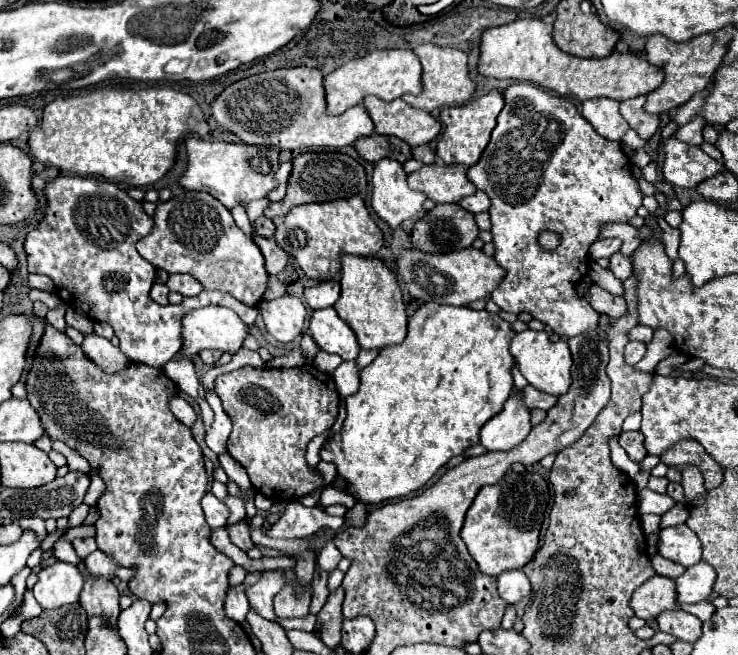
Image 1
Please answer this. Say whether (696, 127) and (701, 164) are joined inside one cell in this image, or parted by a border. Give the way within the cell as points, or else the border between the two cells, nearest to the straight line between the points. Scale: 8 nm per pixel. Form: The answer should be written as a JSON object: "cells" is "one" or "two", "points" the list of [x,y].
{"cells":"two","points":[[673,136],[674,138],[676,138],[676,140],[687,142],[689,145],[701,145]]}

